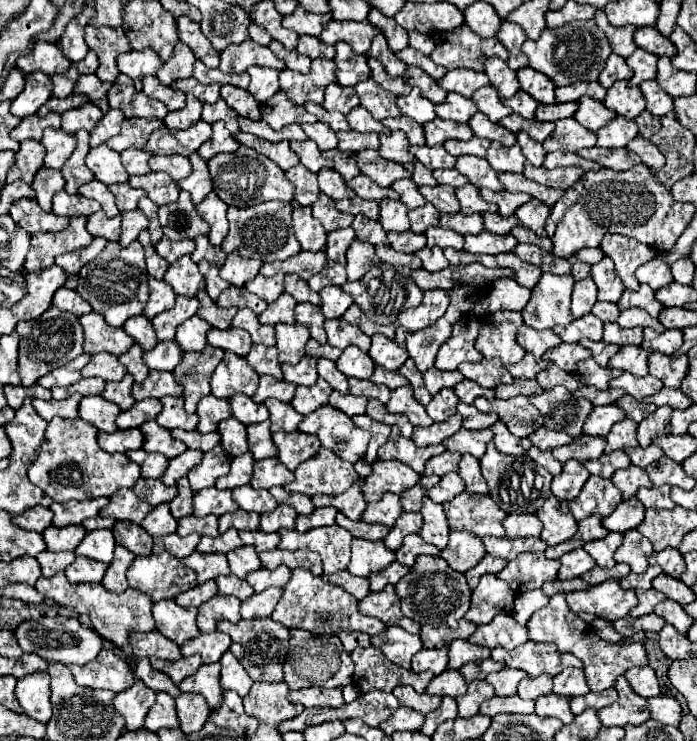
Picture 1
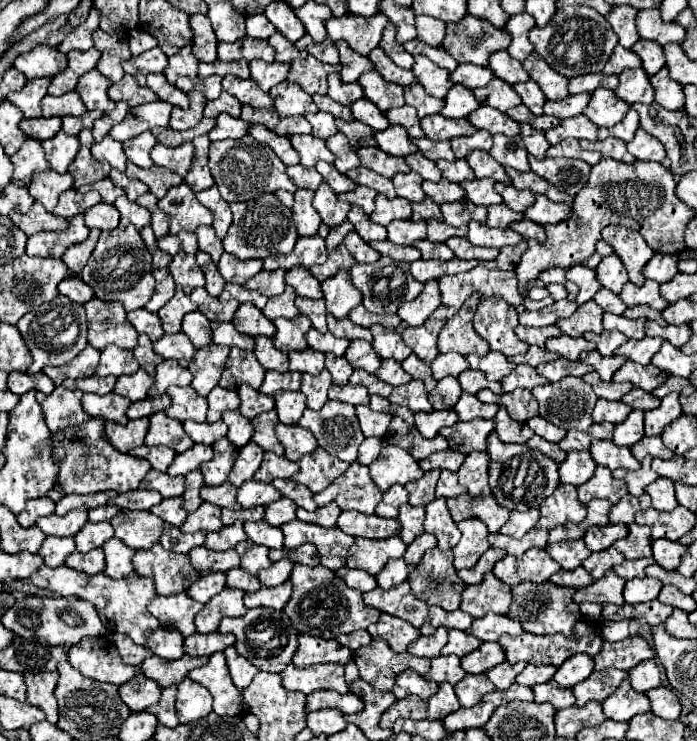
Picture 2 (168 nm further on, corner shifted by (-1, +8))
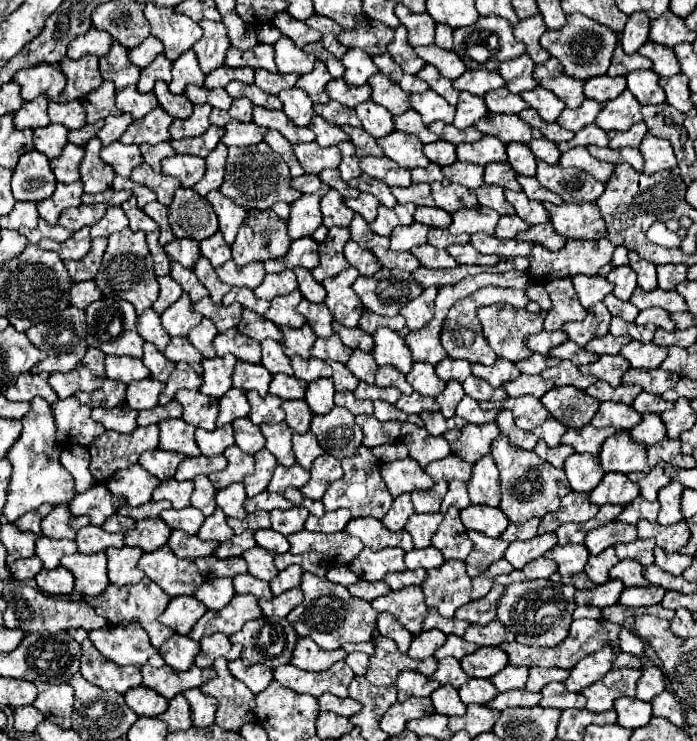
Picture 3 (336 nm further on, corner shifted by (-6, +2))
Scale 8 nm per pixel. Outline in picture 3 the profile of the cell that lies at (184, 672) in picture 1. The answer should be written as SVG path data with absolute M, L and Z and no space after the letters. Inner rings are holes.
M144 665L142 675L144 675L144 685L146 687L152 687L160 695L164 695L166 699L172 699L174 695L178 695L186 689L200 687L204 681L212 679L216 673L214 673L214 667L198 669L196 665L192 665L192 669L176 671L176 669L170 669L168 665L162 665L158 669Z

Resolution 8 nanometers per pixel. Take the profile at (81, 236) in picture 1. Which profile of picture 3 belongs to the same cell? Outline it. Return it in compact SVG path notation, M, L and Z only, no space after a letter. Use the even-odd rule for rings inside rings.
M84 227L84 229L76 231L76 233L72 233L72 237L66 239L64 243L42 239L38 245L42 249L56 251L62 259L80 259L90 251L90 227Z

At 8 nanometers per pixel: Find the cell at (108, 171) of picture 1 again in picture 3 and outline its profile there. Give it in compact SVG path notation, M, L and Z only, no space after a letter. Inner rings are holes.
M120 141L108 145L108 147L102 147L100 151L100 159L108 165L114 167L114 171L122 177L130 177L132 169L138 167L142 163L142 155L140 155L140 149L138 145L124 145Z

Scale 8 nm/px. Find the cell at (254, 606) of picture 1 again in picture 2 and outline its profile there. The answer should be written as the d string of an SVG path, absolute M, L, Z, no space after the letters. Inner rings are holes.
M289 581L287 583L281 583L281 585L273 587L273 589L261 587L259 591L245 595L245 607L247 609L253 609L253 607L271 607L271 609L277 609L279 611L289 601L291 591L293 591L293 587L291 587Z

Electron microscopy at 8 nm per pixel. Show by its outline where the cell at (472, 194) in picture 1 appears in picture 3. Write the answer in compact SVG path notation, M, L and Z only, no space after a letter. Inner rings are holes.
M480 185L476 191L474 191L474 195L478 197L478 203L482 205L482 207L490 207L490 209L494 209L494 211L498 211L500 215L512 215L514 213L514 209L512 209L512 205L506 201L506 197L504 197L504 189L500 187L500 185Z

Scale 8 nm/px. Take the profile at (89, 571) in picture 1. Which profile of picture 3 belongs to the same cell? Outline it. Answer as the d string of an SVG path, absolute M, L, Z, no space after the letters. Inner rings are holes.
M74 553L62 559L62 565L74 573L76 577L76 591L84 595L96 595L106 589L108 575L106 575L106 553L98 555L82 555Z

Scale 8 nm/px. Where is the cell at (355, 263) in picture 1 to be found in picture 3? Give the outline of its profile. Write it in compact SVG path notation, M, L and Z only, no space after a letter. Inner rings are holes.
M348 241L346 243L344 255L350 261L350 265L354 265L360 271L360 275L364 275L364 277L374 275L380 269L380 263L376 261L376 255L372 251L368 251L368 249L358 247L356 241Z

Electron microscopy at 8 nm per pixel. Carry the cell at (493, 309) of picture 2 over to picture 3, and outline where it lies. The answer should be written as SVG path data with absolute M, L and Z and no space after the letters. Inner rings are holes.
M508 303L480 307L476 317L488 345L498 353L498 357L510 359L512 363L532 355L532 351L524 345L524 337L540 333L544 321L538 313L528 313L526 309L516 309Z

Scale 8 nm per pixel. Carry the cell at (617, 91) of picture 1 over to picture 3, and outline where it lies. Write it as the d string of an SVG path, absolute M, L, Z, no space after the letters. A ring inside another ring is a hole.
M650 69L632 71L632 73L626 75L626 79L628 79L628 89L638 99L640 105L660 105L660 103L664 103L666 97L664 97L662 87L658 85L660 79Z

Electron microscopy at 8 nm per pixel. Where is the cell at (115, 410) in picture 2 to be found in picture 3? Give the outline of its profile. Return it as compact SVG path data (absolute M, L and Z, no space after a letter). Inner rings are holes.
M120 403L112 409L108 409L106 405L98 405L92 409L92 417L102 423L106 429L118 431L118 433L132 433L138 425L136 425L136 417L138 413L134 409L128 409L126 403Z

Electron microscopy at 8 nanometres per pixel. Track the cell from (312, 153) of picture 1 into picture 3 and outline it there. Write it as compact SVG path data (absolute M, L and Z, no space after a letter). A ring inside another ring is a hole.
M298 143L294 145L294 155L306 173L320 173L322 169L340 165L340 149L338 147L320 147L314 143Z

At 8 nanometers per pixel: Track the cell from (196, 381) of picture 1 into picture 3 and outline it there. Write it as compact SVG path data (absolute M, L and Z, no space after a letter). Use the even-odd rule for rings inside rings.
M226 355L226 357L214 357L214 359L204 359L202 367L202 385L200 385L200 393L220 399L230 387L232 387L232 371L234 371L234 363L236 357Z

